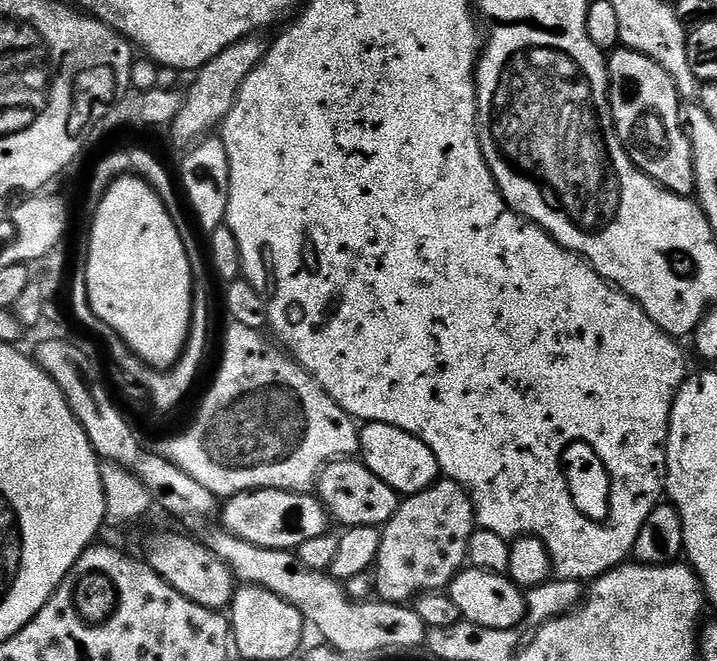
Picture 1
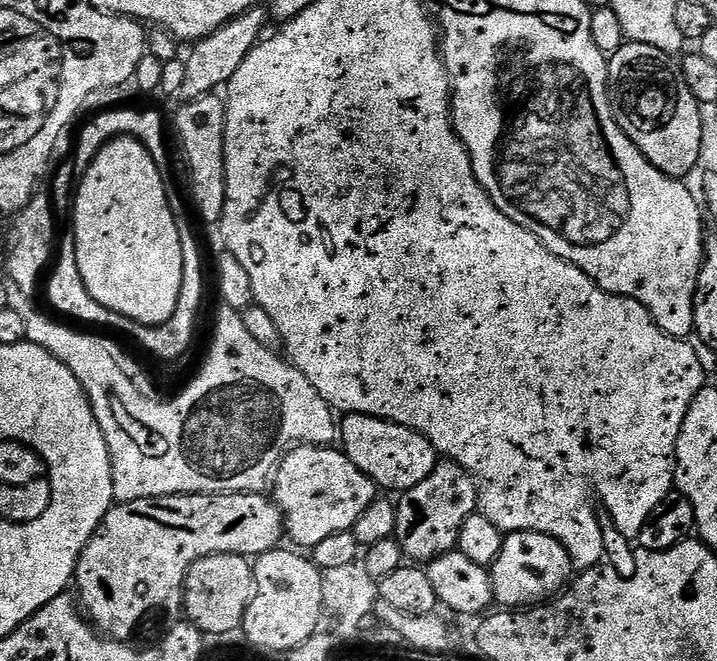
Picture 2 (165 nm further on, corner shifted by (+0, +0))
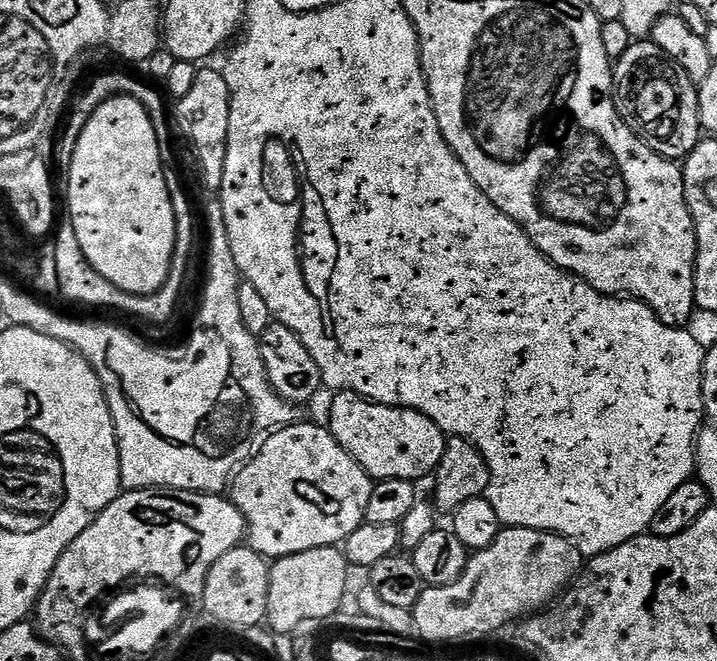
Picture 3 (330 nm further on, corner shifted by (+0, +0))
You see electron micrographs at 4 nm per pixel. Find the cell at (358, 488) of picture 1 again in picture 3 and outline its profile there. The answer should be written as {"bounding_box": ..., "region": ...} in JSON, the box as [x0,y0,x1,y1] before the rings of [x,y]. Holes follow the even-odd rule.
{"bounding_box":[230,422,374,562],"region":[[[297,422],[288,424],[285,428],[279,428],[270,438],[266,438],[262,450],[258,450],[258,454],[254,454],[251,460],[230,481],[231,502],[234,506],[238,506],[238,510],[244,516],[247,547],[255,550],[258,555],[269,562],[275,562],[286,558],[290,554],[298,554],[311,548],[330,548],[343,545],[344,539],[350,534],[354,534],[354,530],[358,530],[360,524],[365,523],[364,515],[366,514],[366,506],[370,503],[374,481],[368,475],[368,471],[332,437],[331,431],[323,423],[320,424]]]}

